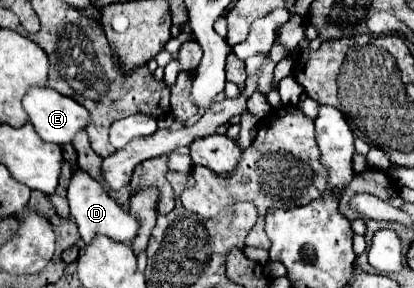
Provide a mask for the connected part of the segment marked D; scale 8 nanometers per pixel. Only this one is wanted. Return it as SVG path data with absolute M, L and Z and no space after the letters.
M78 169L74 175L72 175L72 181L68 185L68 203L70 203L70 213L72 217L76 219L76 225L78 225L78 231L80 231L80 237L84 241L84 245L92 243L98 235L106 235L118 243L126 243L126 245L132 245L134 237L138 235L138 221L128 213L124 211L106 191L104 187L92 179L88 173L84 173L82 169Z

